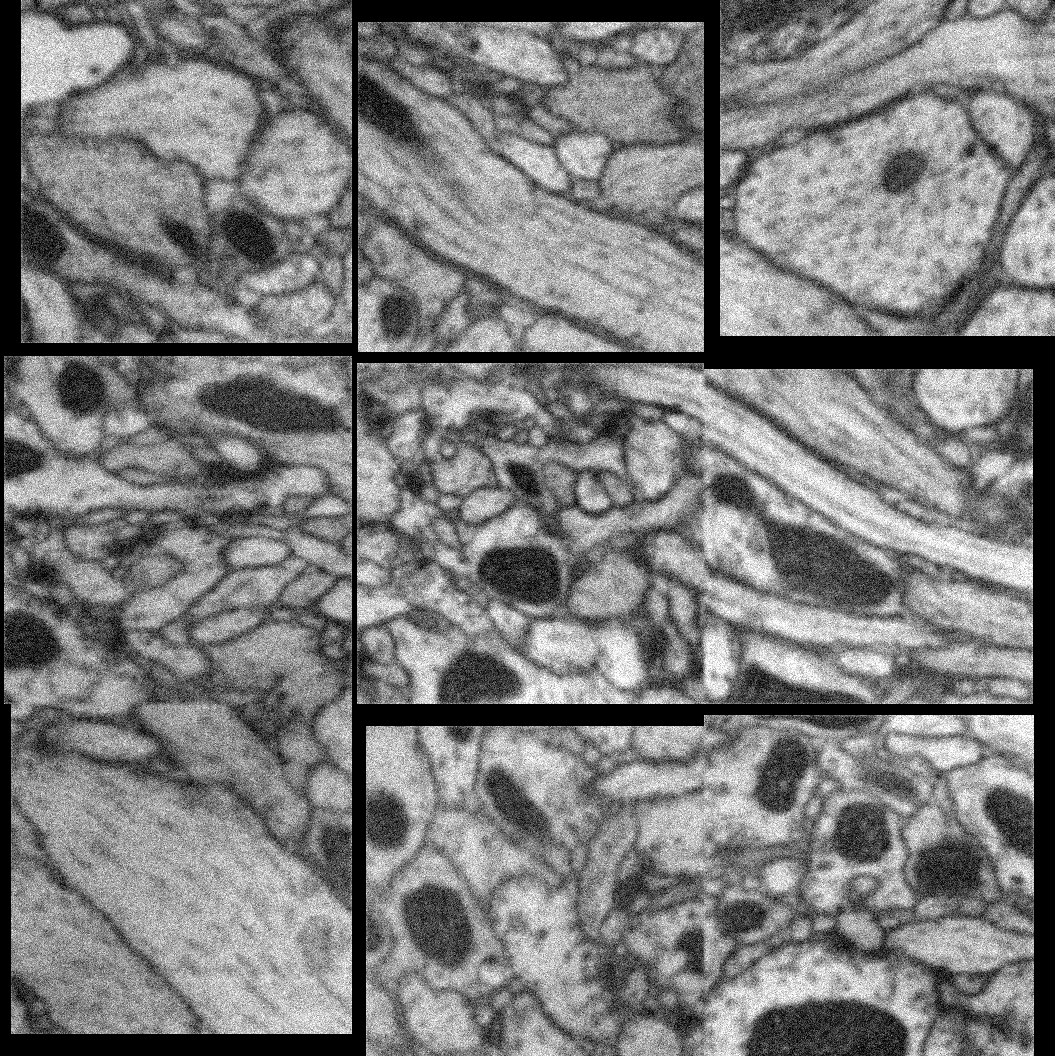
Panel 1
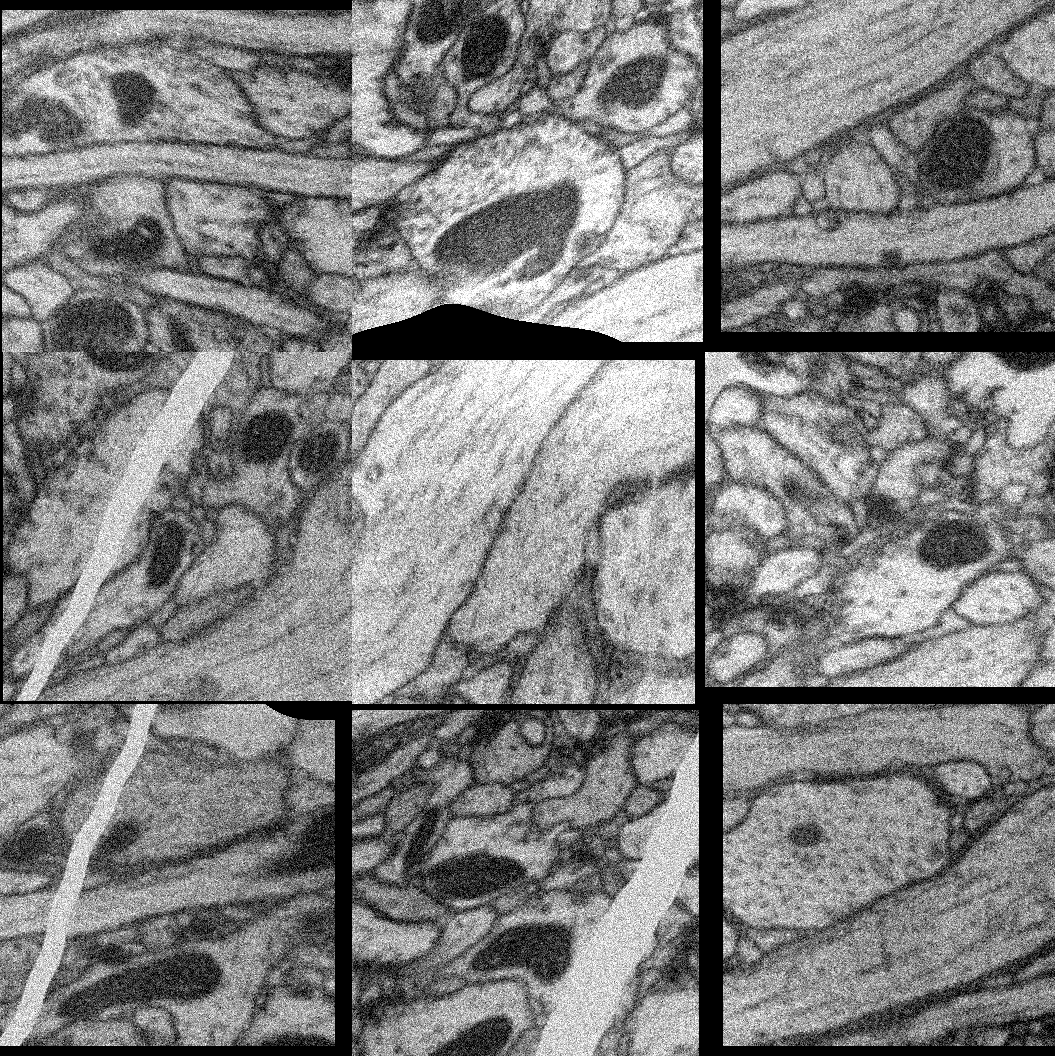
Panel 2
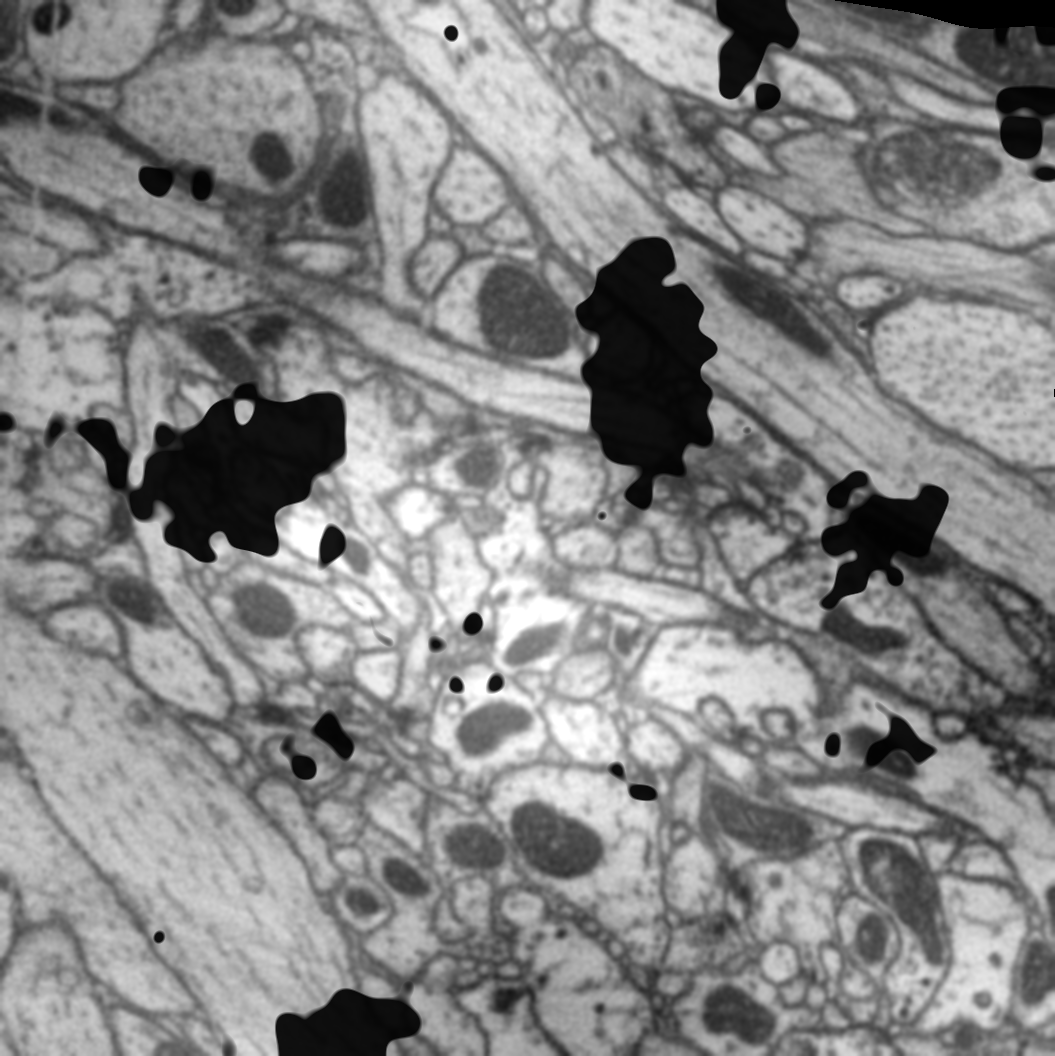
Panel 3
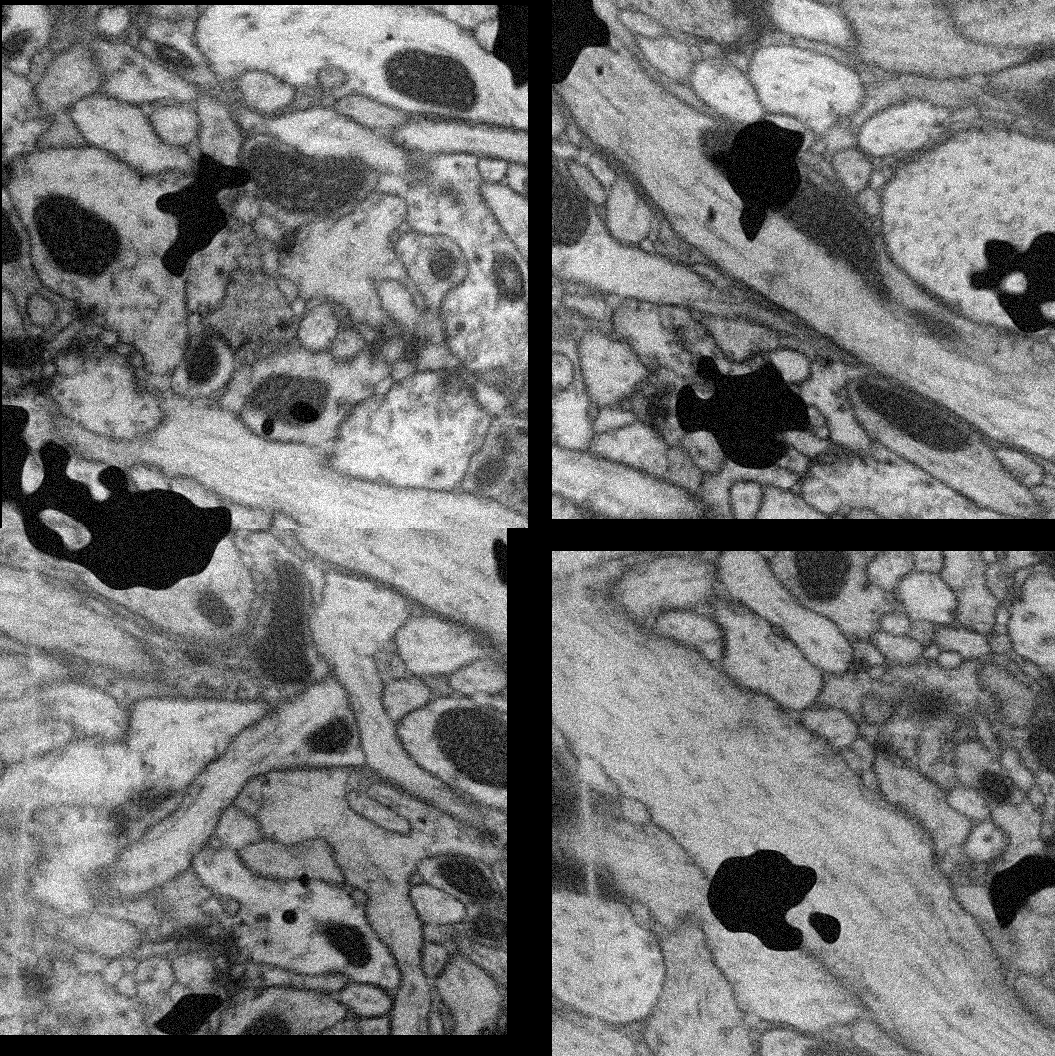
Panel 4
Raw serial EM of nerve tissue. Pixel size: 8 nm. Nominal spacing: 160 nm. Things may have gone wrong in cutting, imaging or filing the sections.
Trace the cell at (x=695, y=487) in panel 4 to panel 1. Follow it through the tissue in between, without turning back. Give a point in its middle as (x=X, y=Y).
(x=563, y=481)

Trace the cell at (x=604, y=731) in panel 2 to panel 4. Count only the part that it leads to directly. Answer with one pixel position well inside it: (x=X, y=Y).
(x=470, y=991)

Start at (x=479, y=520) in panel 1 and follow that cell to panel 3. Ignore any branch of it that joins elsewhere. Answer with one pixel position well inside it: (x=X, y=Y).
(x=582, y=546)

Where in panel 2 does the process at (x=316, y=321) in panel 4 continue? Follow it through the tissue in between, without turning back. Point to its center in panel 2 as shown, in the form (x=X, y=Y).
(x=565, y=52)

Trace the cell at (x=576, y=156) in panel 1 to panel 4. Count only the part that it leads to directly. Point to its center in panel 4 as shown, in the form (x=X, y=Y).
(x=793, y=81)

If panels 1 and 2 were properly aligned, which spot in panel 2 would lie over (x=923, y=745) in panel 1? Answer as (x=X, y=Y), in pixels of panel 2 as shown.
(x=35, y=293)

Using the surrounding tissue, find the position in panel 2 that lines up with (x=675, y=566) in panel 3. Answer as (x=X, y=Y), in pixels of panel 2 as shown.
(x=369, y=822)

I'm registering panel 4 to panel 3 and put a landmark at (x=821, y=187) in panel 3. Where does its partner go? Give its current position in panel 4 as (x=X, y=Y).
(x=861, y=27)

